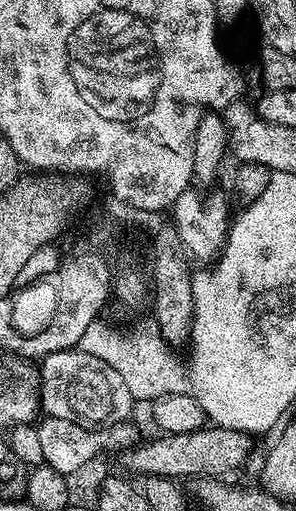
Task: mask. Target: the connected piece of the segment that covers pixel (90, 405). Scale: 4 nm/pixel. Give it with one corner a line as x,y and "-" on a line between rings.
80,348
46,354
37,374
40,407
48,415
75,421
88,427
108,427
126,421
135,406
130,390
121,384
118,373
105,361

